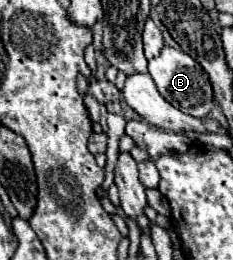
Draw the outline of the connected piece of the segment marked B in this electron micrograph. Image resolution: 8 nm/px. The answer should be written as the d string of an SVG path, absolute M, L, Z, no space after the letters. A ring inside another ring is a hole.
M164 47L158 57L150 59L148 71L150 71L160 95L172 107L176 107L178 111L182 111L186 115L192 115L196 119L202 119L202 117L206 117L212 111L214 95L212 95L212 85L208 81L208 75L206 73L202 75L202 67L198 65L198 61L194 61L184 51L174 49L174 47Z

